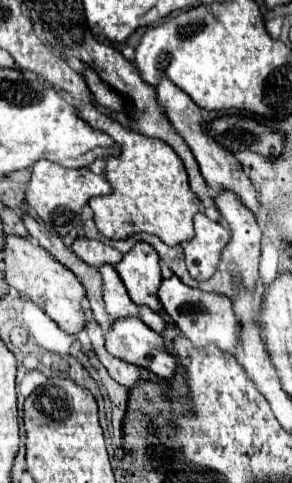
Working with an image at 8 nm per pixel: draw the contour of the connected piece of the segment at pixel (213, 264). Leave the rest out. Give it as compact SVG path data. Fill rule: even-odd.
M206 214L194 216L196 236L184 246L186 266L194 280L210 280L220 264L220 254L230 240L230 230L224 224L212 222Z

